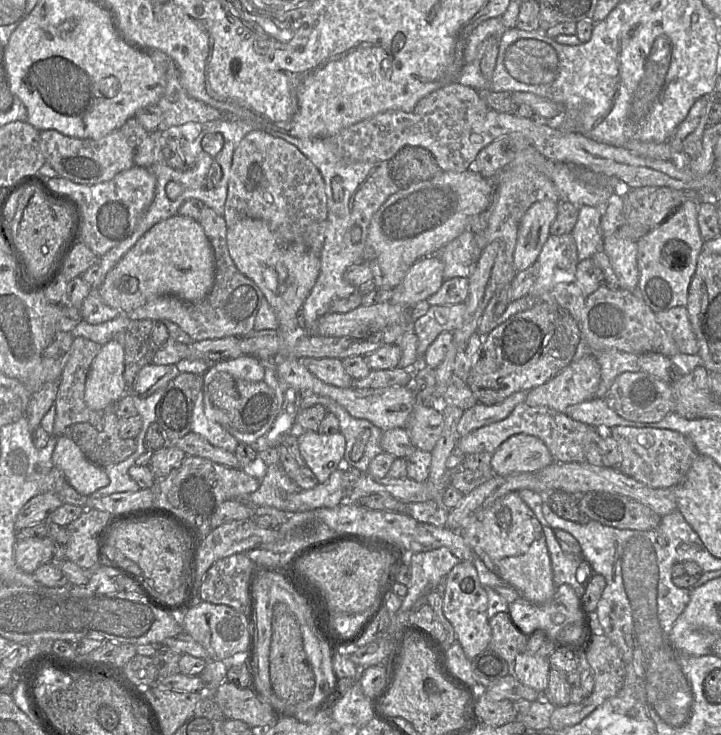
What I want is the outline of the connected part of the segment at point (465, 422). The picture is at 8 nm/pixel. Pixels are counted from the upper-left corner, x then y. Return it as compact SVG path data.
M521 390L511 394L498 404L477 403L465 410L457 425L459 437L506 418L518 404L525 401L527 394L528 391Z

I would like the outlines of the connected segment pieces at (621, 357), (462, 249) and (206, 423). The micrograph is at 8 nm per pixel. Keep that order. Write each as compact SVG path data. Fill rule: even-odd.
M611 349L593 353L600 366L600 382L596 397L603 398L616 377L624 372L640 371L638 354Z
M466 230L457 238L446 244L436 255L444 264L444 280L470 277L470 265L476 264L482 249L476 243L475 233Z
M200 389L193 407L191 431L201 435L214 446L235 453L239 442L220 424L206 416L203 397L204 392Z

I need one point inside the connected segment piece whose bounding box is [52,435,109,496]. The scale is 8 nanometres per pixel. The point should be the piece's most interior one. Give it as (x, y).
(86, 478)

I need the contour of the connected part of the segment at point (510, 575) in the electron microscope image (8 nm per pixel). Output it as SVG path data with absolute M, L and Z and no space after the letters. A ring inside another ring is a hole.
M509 492L470 514L470 522L453 531L459 531L486 567L515 588L520 597L544 604L552 600L556 592L551 559L542 526L518 492Z

